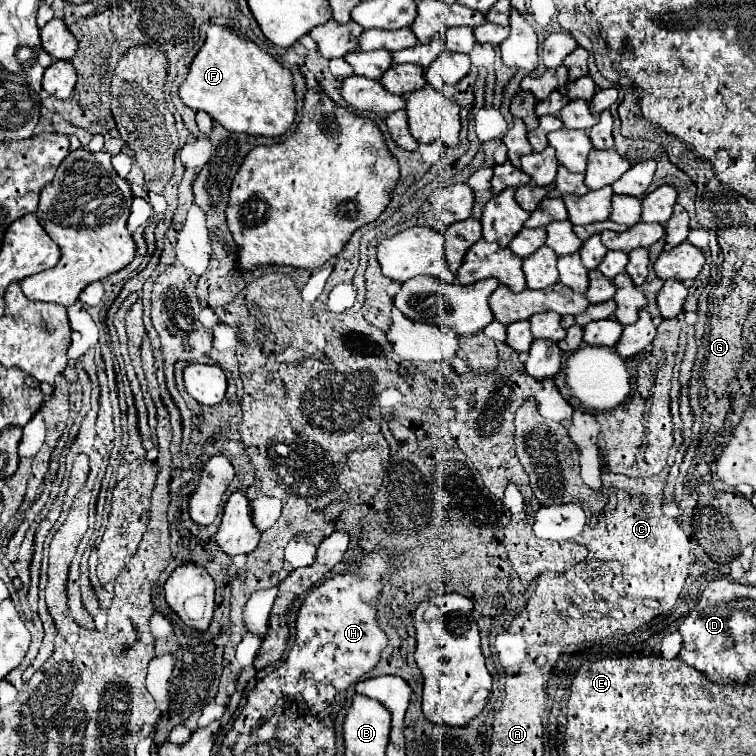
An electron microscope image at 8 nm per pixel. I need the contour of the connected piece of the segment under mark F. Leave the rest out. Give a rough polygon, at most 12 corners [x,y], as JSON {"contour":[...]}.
{"contour":[[208,28],[178,94],[230,132],[276,138],[292,72]]}

